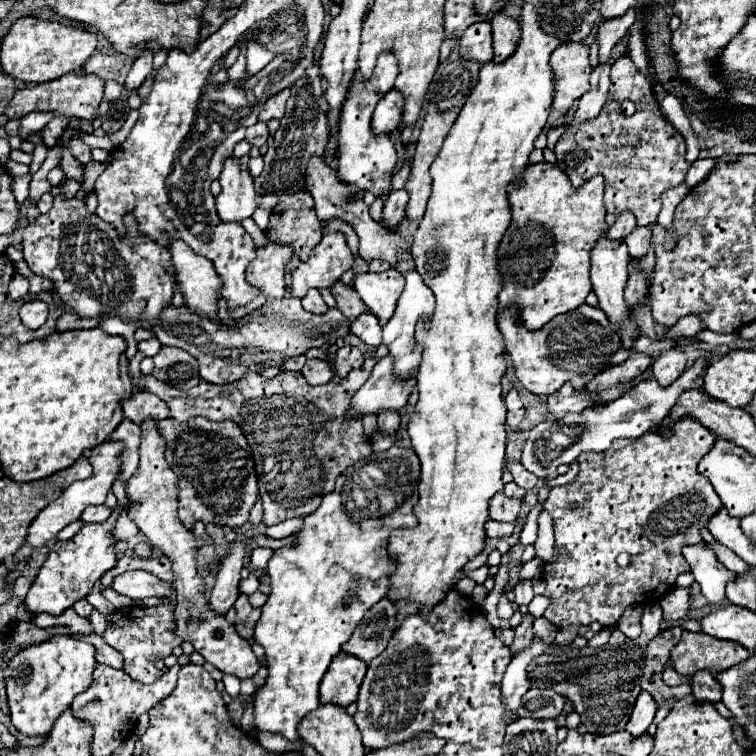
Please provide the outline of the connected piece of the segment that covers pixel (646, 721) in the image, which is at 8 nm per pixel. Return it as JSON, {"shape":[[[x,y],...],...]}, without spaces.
{"shape":[[[641,693],[635,707],[633,707],[633,713],[631,713],[631,719],[627,723],[627,731],[631,733],[633,739],[641,737],[647,727],[653,723],[653,717],[655,717],[655,711],[657,711],[657,705],[653,703],[651,695],[649,693]]]}

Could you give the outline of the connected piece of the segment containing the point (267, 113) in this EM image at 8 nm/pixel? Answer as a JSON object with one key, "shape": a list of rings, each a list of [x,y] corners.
{"shape":[[[289,89],[279,91],[277,95],[273,95],[271,99],[267,99],[267,103],[263,105],[263,111],[259,113],[259,121],[269,121],[269,119],[281,119],[285,115],[285,103],[289,99]]]}

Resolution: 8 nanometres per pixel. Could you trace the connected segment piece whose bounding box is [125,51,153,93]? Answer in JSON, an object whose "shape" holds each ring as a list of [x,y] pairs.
{"shape":[[[145,51],[145,53],[133,63],[133,67],[131,67],[129,75],[127,75],[127,81],[125,81],[127,93],[137,91],[137,89],[143,85],[143,81],[151,75],[151,71],[153,71],[153,53],[151,53],[151,51]]]}

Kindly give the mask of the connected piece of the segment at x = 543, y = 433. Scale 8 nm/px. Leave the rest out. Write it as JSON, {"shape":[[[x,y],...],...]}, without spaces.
{"shape":[[[715,351],[701,355],[697,359],[697,363],[693,363],[693,367],[689,367],[671,387],[663,389],[655,379],[647,379],[647,381],[637,383],[627,393],[623,393],[619,399],[615,399],[607,405],[585,409],[583,413],[573,413],[559,421],[539,423],[537,427],[533,427],[529,431],[529,439],[523,447],[523,457],[521,457],[523,467],[541,479],[547,479],[551,473],[557,471],[559,465],[563,465],[563,463],[569,465],[583,451],[605,451],[605,449],[609,449],[613,439],[641,437],[645,431],[651,431],[667,417],[667,411],[671,411],[671,407],[677,403],[677,399],[683,391],[689,391],[695,387],[695,381],[703,375],[707,363],[713,357],[717,357]]]}

